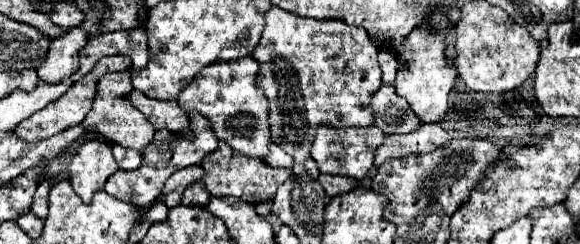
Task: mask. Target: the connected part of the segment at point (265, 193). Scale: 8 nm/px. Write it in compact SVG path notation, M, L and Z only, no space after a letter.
M220 142L214 152L206 154L206 158L202 160L202 166L206 170L202 182L206 184L206 188L212 196L216 196L216 198L242 198L244 202L250 202L252 206L272 200L278 186L282 186L288 180L288 176L292 174L286 168L272 168L272 166L266 166L266 162L262 162L262 160L236 154L230 150L230 146L226 146L226 142Z

